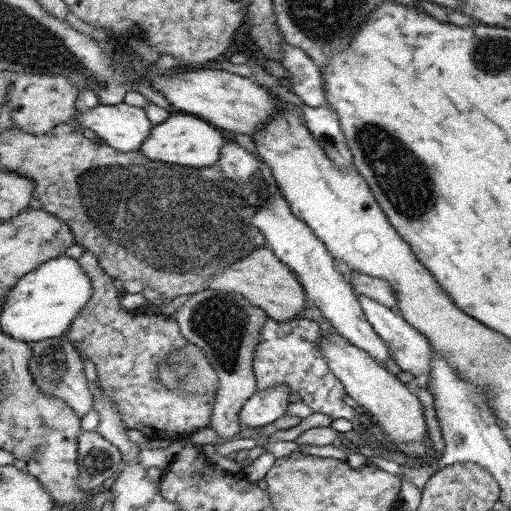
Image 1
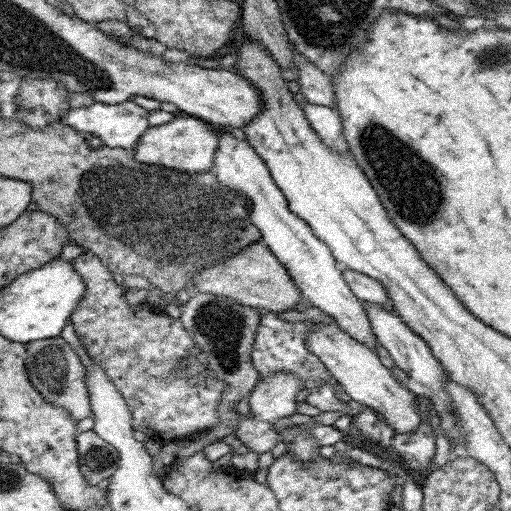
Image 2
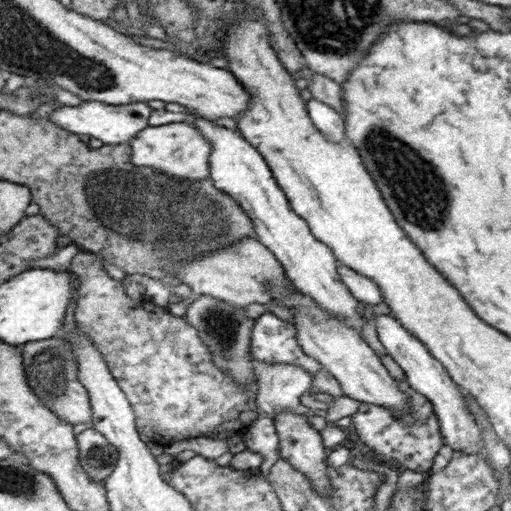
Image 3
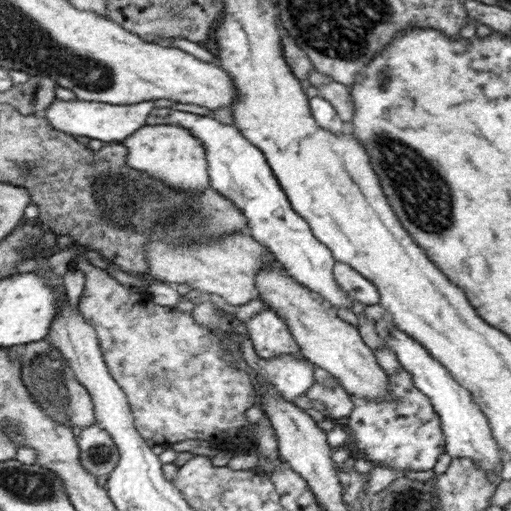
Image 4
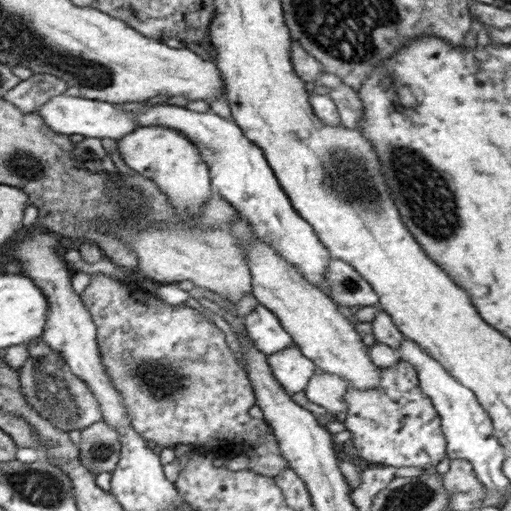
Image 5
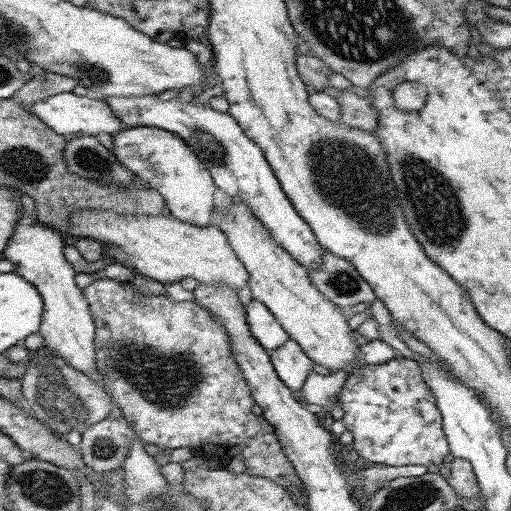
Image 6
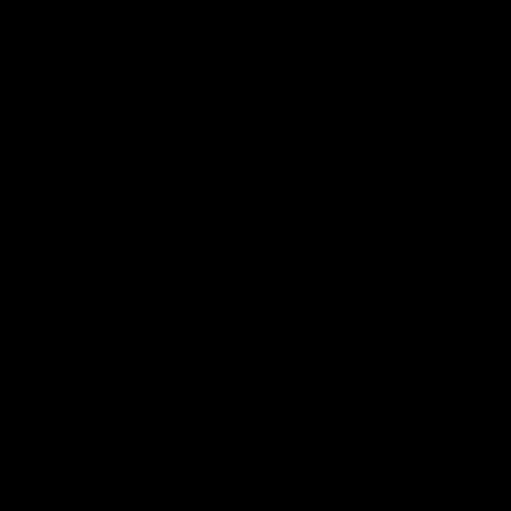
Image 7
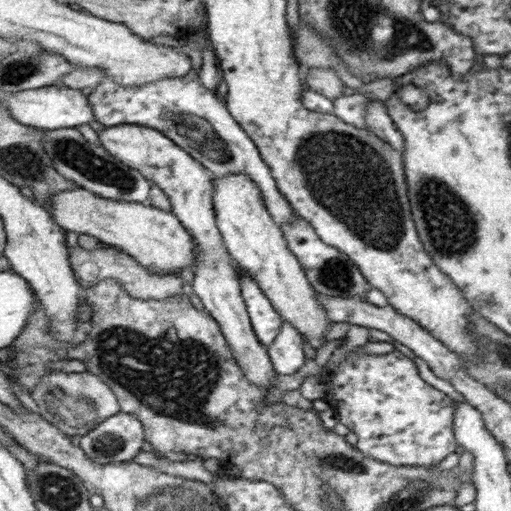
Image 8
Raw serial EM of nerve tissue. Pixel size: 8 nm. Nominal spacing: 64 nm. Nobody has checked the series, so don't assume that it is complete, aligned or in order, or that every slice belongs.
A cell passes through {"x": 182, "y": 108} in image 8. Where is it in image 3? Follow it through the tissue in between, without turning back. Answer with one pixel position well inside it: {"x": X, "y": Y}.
{"x": 237, "y": 168}

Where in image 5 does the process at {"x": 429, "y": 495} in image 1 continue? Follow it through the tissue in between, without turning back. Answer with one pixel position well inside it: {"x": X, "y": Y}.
{"x": 464, "y": 492}

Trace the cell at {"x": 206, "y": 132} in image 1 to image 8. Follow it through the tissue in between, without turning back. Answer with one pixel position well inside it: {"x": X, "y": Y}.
{"x": 190, "y": 186}

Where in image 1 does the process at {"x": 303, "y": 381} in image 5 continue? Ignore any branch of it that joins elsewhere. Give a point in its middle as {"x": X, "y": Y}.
{"x": 265, "y": 407}

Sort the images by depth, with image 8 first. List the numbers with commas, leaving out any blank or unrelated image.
8, 6, 5, 4, 3, 2, 1

